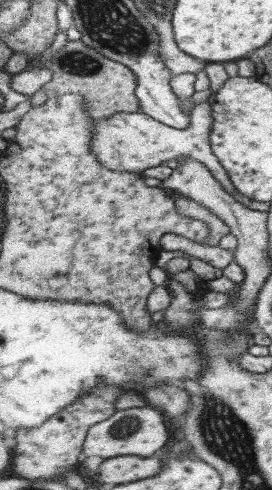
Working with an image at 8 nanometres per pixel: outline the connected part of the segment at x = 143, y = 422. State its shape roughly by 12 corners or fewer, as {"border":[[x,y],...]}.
{"border":[[162,410],[116,411],[93,425],[88,457],[160,456],[171,439]]}

